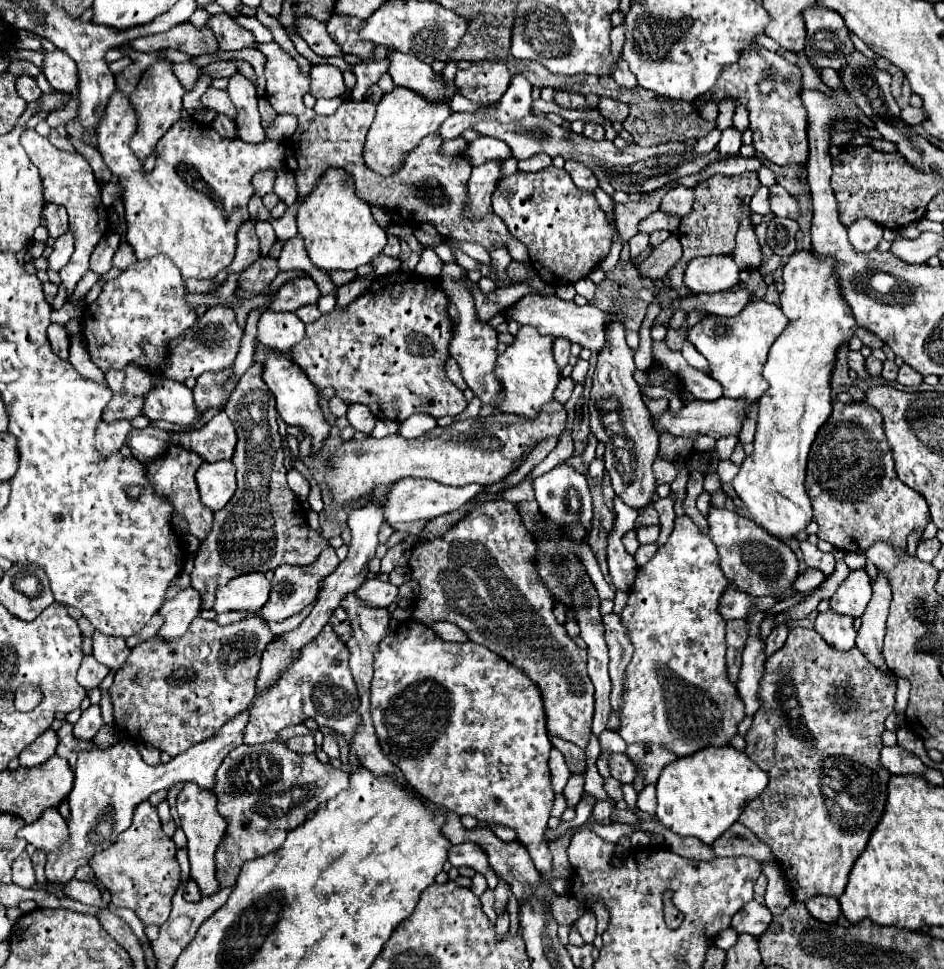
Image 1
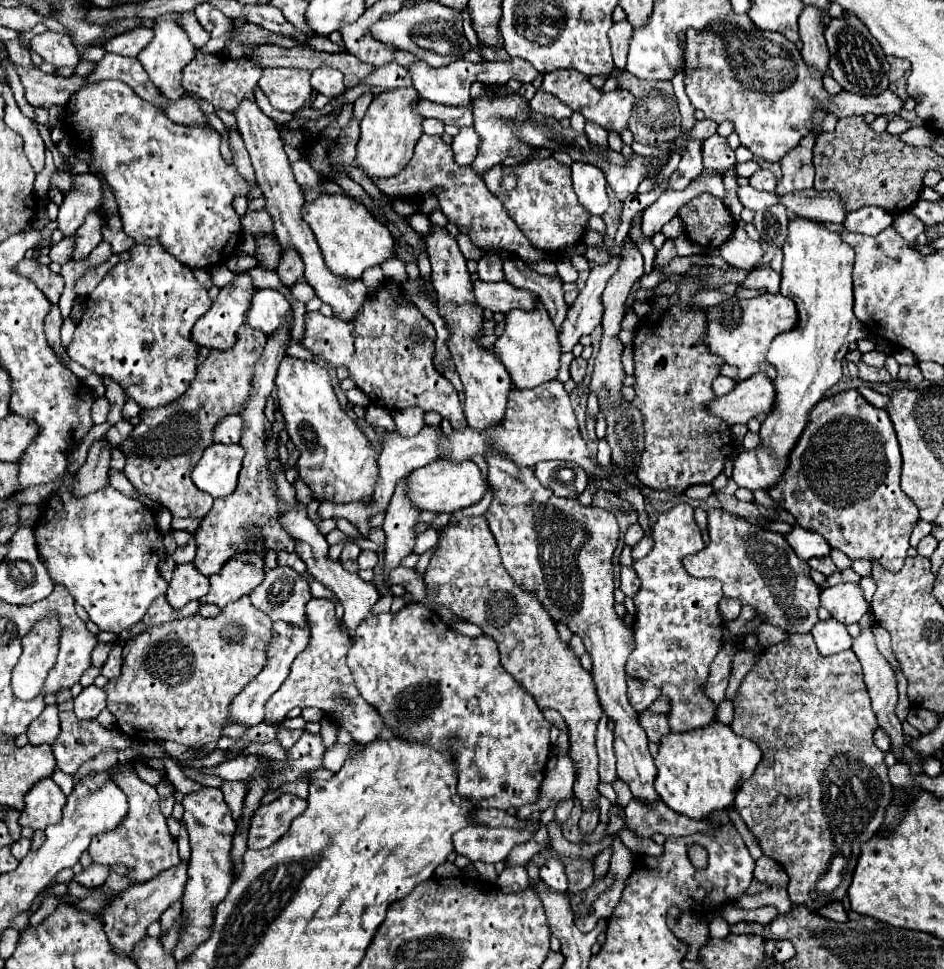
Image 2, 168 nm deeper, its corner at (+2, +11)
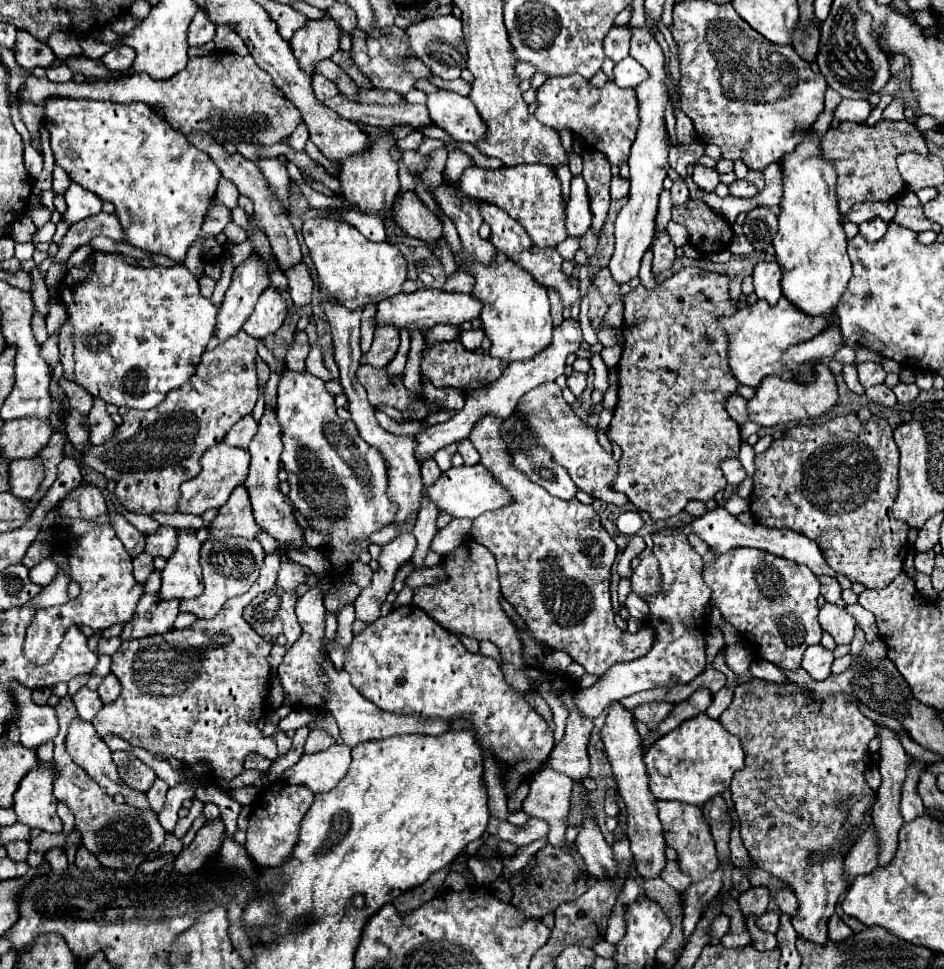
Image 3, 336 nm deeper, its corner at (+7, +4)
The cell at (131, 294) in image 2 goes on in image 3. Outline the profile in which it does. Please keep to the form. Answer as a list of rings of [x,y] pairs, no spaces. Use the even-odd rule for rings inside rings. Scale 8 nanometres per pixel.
[[[94,251],[84,267],[72,267],[60,285],[60,301],[74,325],[74,381],[90,395],[128,409],[154,409],[196,371],[216,325],[216,307],[200,293],[196,277],[184,267],[136,267],[120,255]]]

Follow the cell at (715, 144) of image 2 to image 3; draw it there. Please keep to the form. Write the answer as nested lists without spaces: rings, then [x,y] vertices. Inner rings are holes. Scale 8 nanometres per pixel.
[[[694,165],[694,171],[692,171],[692,181],[706,189],[706,191],[714,191],[716,185],[720,183],[720,173],[712,167],[704,167],[704,165]]]

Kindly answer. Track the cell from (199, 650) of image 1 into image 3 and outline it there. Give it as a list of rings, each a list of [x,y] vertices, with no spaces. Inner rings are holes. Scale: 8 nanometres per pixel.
[[[266,555],[260,577],[252,589],[240,597],[232,597],[224,603],[220,613],[206,621],[198,619],[186,629],[170,629],[160,635],[150,635],[144,639],[124,641],[120,649],[112,655],[112,673],[122,685],[122,693],[116,703],[108,703],[92,719],[94,729],[100,737],[114,733],[128,741],[132,747],[142,747],[150,753],[166,753],[182,761],[184,765],[208,763],[214,777],[232,779],[242,773],[242,763],[250,753],[258,753],[270,761],[278,757],[276,743],[272,737],[264,737],[256,727],[258,719],[264,715],[266,697],[270,689],[270,643],[264,641],[242,617],[244,607],[258,595],[276,585],[276,575],[280,571],[280,557]]]

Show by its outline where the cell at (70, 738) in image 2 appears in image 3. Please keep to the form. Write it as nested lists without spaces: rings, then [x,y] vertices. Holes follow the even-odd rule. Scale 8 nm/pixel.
[[[70,697],[60,699],[60,703],[56,705],[56,715],[60,723],[60,731],[54,737],[54,763],[56,763],[54,795],[56,799],[68,803],[70,811],[76,817],[76,829],[82,833],[82,845],[90,853],[98,855],[98,861],[104,867],[108,869],[120,869],[124,865],[138,867],[142,861],[146,861],[146,855],[150,851],[158,849],[164,843],[166,831],[160,827],[158,817],[154,813],[150,815],[144,811],[136,811],[134,807],[126,803],[116,805],[114,799],[106,795],[106,791],[98,783],[94,783],[94,779],[70,759],[70,753],[66,751],[66,735],[68,735],[70,723],[78,717]]]

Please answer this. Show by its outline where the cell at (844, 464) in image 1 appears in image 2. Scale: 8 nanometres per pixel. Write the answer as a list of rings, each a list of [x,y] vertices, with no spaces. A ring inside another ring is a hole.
[[[847,390],[847,392],[841,392],[833,398],[827,398],[827,400],[821,400],[819,404],[813,406],[813,410],[809,412],[809,422],[801,434],[801,438],[797,440],[795,448],[791,450],[791,456],[787,458],[787,468],[783,472],[783,476],[779,478],[779,482],[771,488],[767,488],[767,494],[773,498],[773,502],[787,510],[789,514],[795,516],[797,524],[811,530],[811,532],[819,532],[827,544],[835,550],[841,550],[843,554],[847,554],[851,560],[857,560],[857,558],[865,558],[865,560],[877,560],[885,570],[889,572],[899,572],[903,568],[903,562],[907,558],[907,550],[909,550],[909,534],[913,532],[917,520],[919,520],[919,510],[911,504],[911,500],[907,500],[907,494],[901,490],[899,486],[899,476],[901,476],[901,452],[899,452],[899,444],[897,444],[897,436],[895,436],[895,430],[893,430],[893,424],[889,420],[889,414],[887,410],[881,410],[881,408],[875,408],[871,406],[857,390]]]

